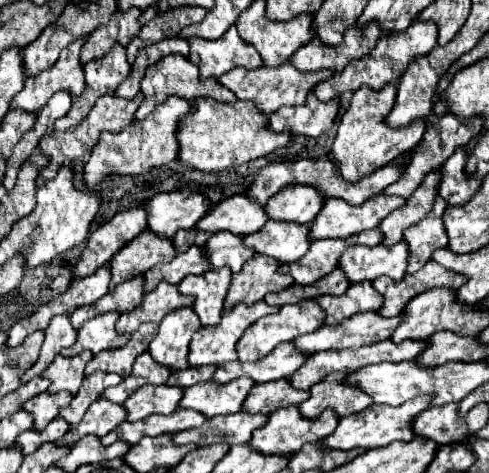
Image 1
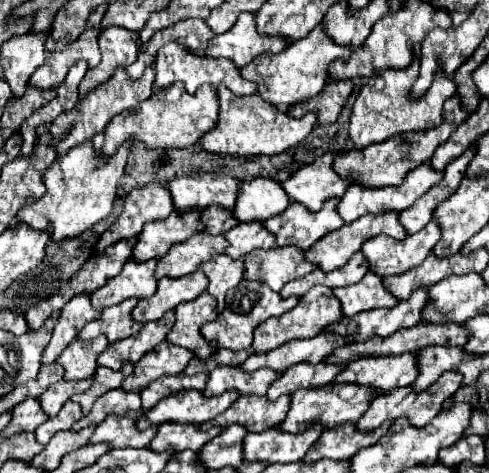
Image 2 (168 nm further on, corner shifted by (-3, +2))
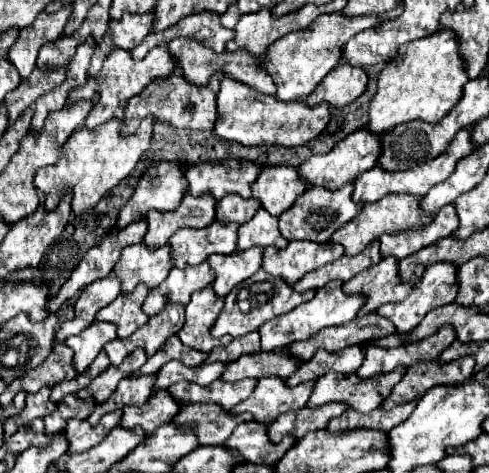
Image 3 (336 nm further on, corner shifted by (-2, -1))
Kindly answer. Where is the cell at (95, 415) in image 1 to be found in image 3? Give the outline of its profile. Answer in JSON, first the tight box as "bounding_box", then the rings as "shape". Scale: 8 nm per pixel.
{"bounding_box":[104,375,154,411],"shape":[[[154,375],[148,377],[138,377],[138,379],[122,379],[118,383],[114,395],[104,403],[106,411],[112,411],[122,405],[144,405],[150,397],[150,387],[154,385]]]}

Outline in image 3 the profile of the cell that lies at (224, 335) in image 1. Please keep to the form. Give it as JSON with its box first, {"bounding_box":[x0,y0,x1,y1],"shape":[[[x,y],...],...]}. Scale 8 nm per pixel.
{"bounding_box":[212,269,314,339],"shape":[[[262,269],[256,271],[252,277],[248,277],[246,281],[242,281],[240,285],[236,285],[224,299],[224,307],[212,327],[212,337],[220,339],[222,335],[230,335],[230,337],[244,337],[252,331],[258,331],[266,321],[284,315],[288,311],[292,311],[294,307],[310,301],[314,297],[314,291],[306,291],[306,293],[294,293],[292,287],[286,287],[286,283],[278,283],[278,279],[274,279],[272,275],[266,275]]]}

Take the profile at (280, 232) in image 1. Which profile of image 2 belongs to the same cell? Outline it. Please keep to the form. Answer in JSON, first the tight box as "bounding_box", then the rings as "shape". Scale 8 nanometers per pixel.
{"bounding_box":[265,200,343,250],"shape":[[[327,200],[319,212],[307,212],[303,204],[289,204],[289,208],[265,222],[277,238],[277,246],[293,244],[301,250],[311,248],[319,238],[343,226],[343,218],[335,212],[339,200]]]}

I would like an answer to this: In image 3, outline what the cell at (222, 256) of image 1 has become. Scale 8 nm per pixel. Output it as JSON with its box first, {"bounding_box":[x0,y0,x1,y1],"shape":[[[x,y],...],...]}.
{"bounding_box":[236,209,288,251],"shape":[[[258,209],[258,213],[248,223],[238,227],[236,251],[246,251],[250,247],[268,247],[268,245],[282,249],[288,245],[288,241],[278,231],[278,217],[272,217],[268,211]]]}

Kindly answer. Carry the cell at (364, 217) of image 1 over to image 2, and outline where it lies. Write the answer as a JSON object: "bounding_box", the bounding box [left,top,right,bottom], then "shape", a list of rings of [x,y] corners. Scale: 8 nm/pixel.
{"bounding_box":[339,162,443,224],"shape":[[[427,162],[427,164],[421,164],[419,168],[415,168],[413,172],[409,172],[405,176],[403,184],[399,184],[399,186],[383,186],[383,188],[353,188],[353,186],[349,186],[339,202],[339,214],[349,224],[365,214],[379,214],[379,212],[387,212],[387,210],[401,212],[401,210],[409,208],[419,196],[423,196],[431,186],[435,186],[441,178],[443,178],[443,172],[435,172],[435,168],[431,168],[431,162]]]}

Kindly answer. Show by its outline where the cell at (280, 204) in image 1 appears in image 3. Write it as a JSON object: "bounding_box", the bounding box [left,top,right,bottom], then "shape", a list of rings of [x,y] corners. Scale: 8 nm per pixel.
{"bounding_box":[298,129,380,191],"shape":[[[358,129],[358,131],[350,133],[346,139],[342,139],[338,145],[334,145],[334,149],[330,153],[314,155],[306,163],[302,163],[298,167],[300,179],[306,181],[308,187],[324,187],[324,189],[332,189],[332,191],[340,189],[346,183],[356,181],[358,175],[362,175],[364,171],[368,171],[376,165],[378,143],[380,143],[380,137],[370,135],[370,131],[366,131],[366,129]]]}

